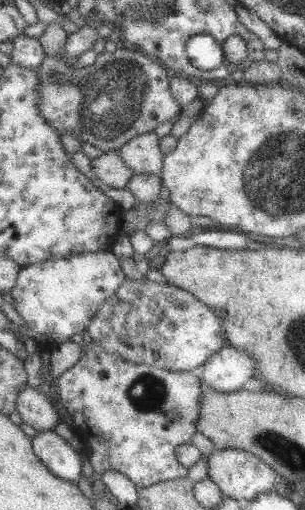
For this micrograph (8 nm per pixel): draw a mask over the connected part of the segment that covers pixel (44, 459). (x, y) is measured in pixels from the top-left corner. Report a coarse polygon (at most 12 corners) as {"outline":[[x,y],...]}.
{"outline":[[36,431],[33,453],[56,478],[76,483],[80,454],[54,431]]}

